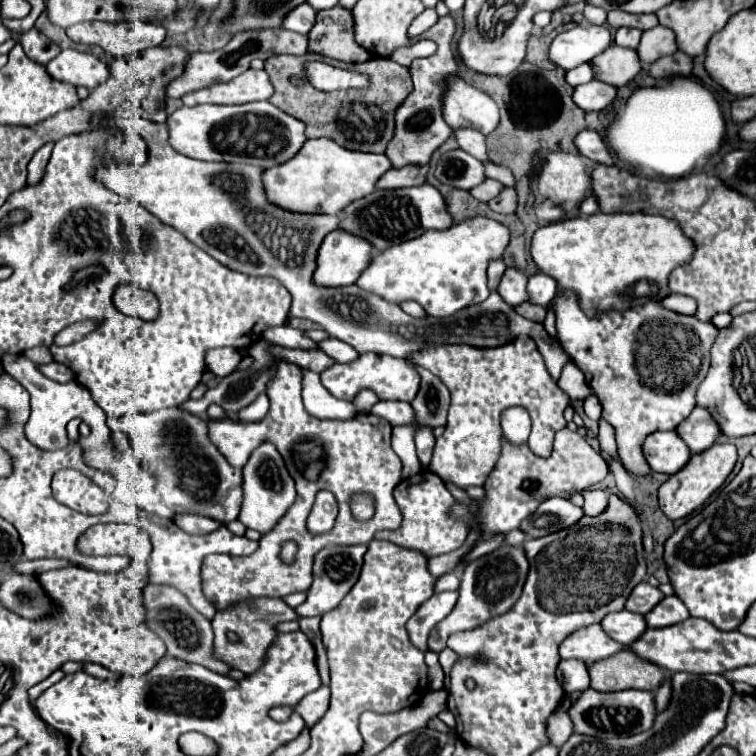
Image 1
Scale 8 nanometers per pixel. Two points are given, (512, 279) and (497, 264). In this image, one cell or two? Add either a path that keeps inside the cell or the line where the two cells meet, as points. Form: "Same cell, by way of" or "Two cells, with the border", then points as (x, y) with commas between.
Two cells, with the border (495, 288), (499, 283), (501, 276), (504, 274), (504, 271), (507, 268)

